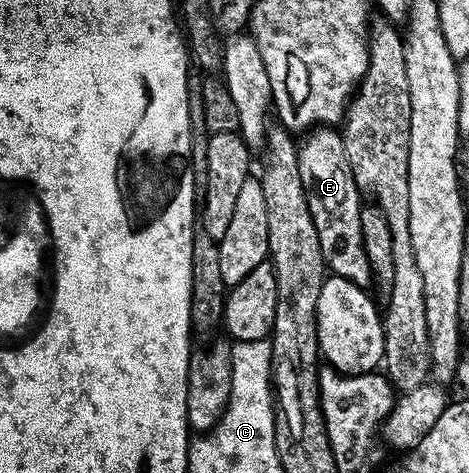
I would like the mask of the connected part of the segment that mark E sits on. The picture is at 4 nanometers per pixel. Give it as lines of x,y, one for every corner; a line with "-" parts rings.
317,126
299,141
296,153
302,190
306,190
310,218
314,218
314,230
318,230
318,246
322,246
327,271
367,289
373,279
370,262
362,246
362,193
354,182
354,174
346,158
343,135
335,127

